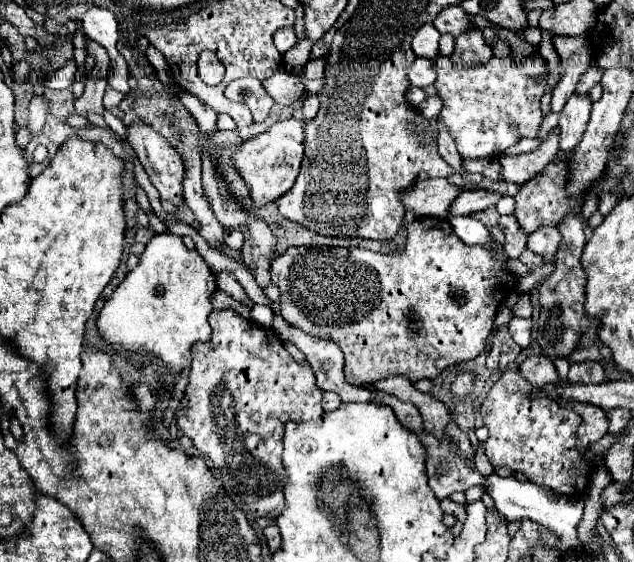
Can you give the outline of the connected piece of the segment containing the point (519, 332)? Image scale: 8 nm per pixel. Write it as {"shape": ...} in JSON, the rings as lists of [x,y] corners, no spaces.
{"shape":[[[514,317],[512,319],[512,339],[526,349],[530,345],[530,335],[532,335],[532,319],[522,319]]]}

